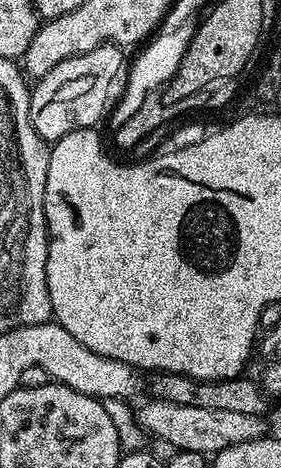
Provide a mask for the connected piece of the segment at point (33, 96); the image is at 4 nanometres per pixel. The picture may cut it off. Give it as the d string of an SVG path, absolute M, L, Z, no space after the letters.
M101 43L96 49L88 53L80 53L76 57L68 57L68 61L60 61L52 73L48 73L43 79L37 80L33 84L30 93L30 116L32 117L32 129L41 139L46 140L47 144L57 143L60 137L64 137L73 131L79 131L85 127L94 127L98 122L103 122L104 116L108 111L106 102L110 99L110 86L114 83L114 78L118 74L123 74L121 46L112 43Z

